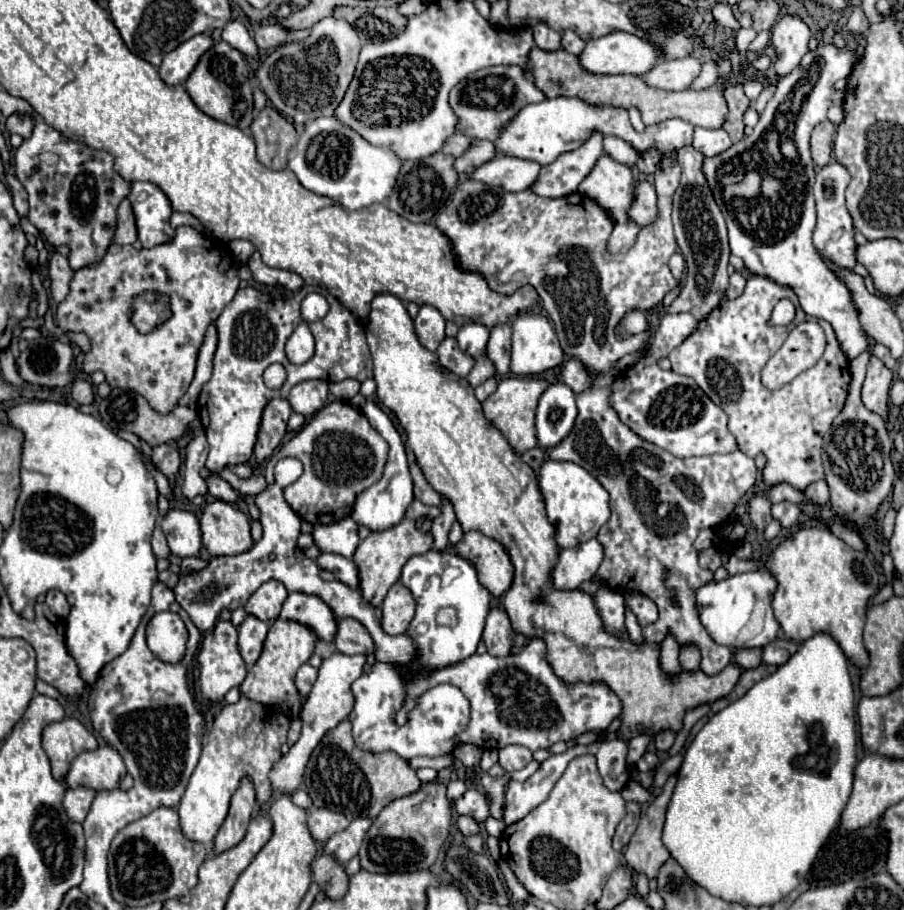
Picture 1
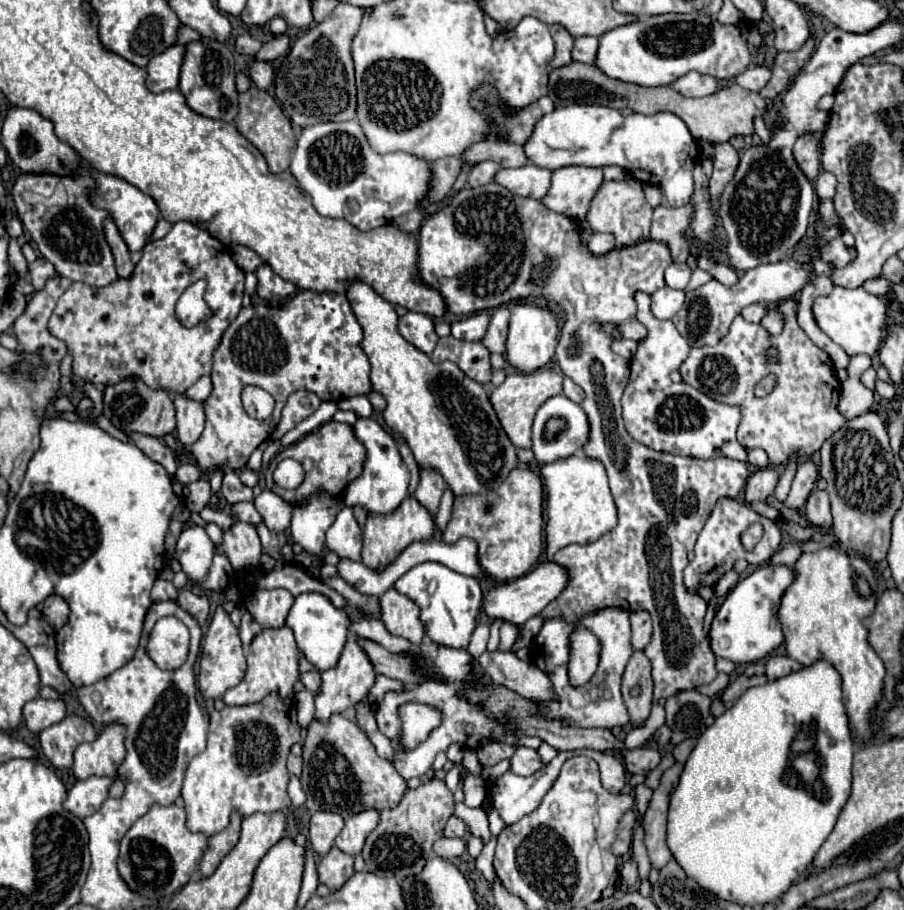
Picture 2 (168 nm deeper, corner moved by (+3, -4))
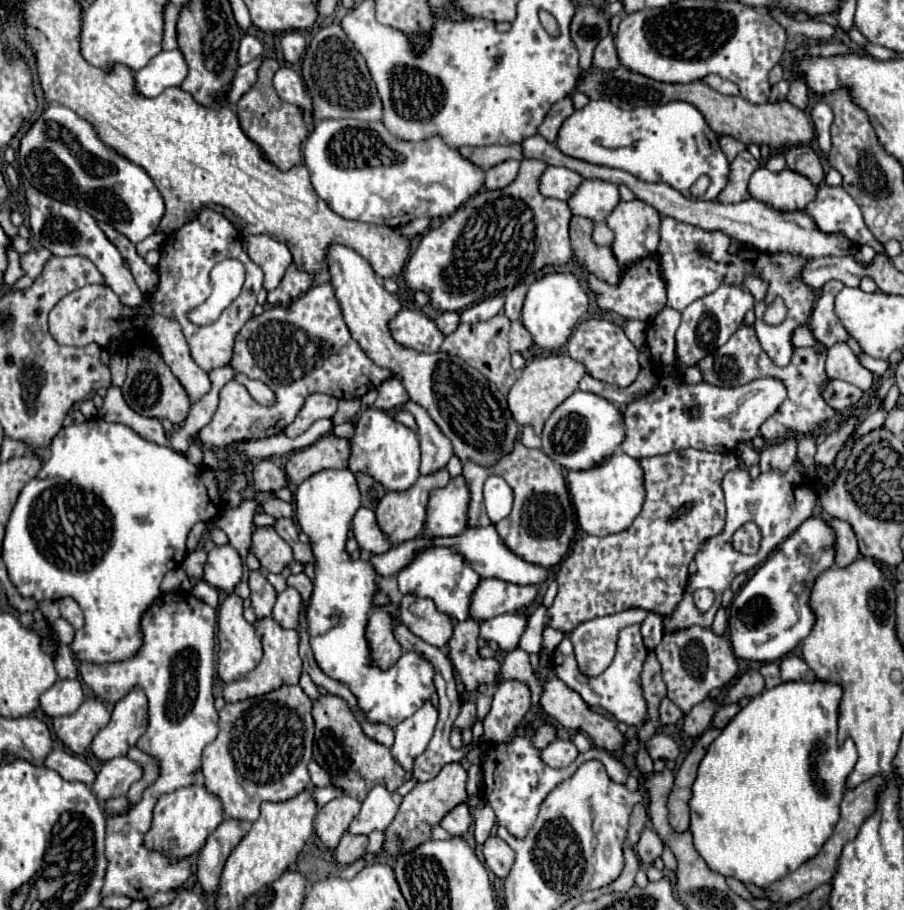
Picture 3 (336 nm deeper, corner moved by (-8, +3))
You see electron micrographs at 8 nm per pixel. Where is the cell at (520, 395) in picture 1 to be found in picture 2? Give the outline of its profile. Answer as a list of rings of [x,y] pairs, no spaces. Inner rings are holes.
[[[545,367],[545,369],[537,369],[533,373],[511,373],[505,377],[505,381],[493,389],[493,393],[489,395],[491,405],[495,407],[495,413],[501,421],[501,427],[505,429],[507,437],[511,439],[511,443],[519,449],[531,449],[531,425],[533,425],[533,417],[537,413],[537,409],[553,395],[561,393],[561,373]]]

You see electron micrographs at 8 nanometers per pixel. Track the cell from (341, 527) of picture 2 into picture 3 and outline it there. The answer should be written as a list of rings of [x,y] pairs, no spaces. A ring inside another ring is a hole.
[[[358,508],[352,520],[352,530],[362,550],[368,550],[372,554],[384,554],[392,548],[392,544],[386,540],[386,534],[380,530],[376,522],[374,510],[370,508]]]

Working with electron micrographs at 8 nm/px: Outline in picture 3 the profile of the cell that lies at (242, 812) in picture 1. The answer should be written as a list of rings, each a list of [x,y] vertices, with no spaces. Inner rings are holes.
[[[224,820],[206,840],[202,852],[198,854],[198,882],[204,892],[212,894],[218,890],[222,868],[230,856],[230,852],[244,838],[244,830],[238,820]]]

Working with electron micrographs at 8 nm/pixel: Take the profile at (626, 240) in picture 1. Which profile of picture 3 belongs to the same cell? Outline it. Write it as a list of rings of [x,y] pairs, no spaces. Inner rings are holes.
[[[602,222],[602,224],[596,224],[594,226],[594,232],[592,232],[592,240],[598,244],[598,246],[610,246],[612,240],[614,240],[614,232]]]

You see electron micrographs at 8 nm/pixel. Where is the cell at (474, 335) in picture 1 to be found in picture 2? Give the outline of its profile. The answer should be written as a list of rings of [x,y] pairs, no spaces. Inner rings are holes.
[[[487,313],[471,315],[463,321],[455,321],[451,325],[451,335],[455,339],[463,339],[463,341],[481,341],[483,335],[487,333],[487,323],[489,323]]]

